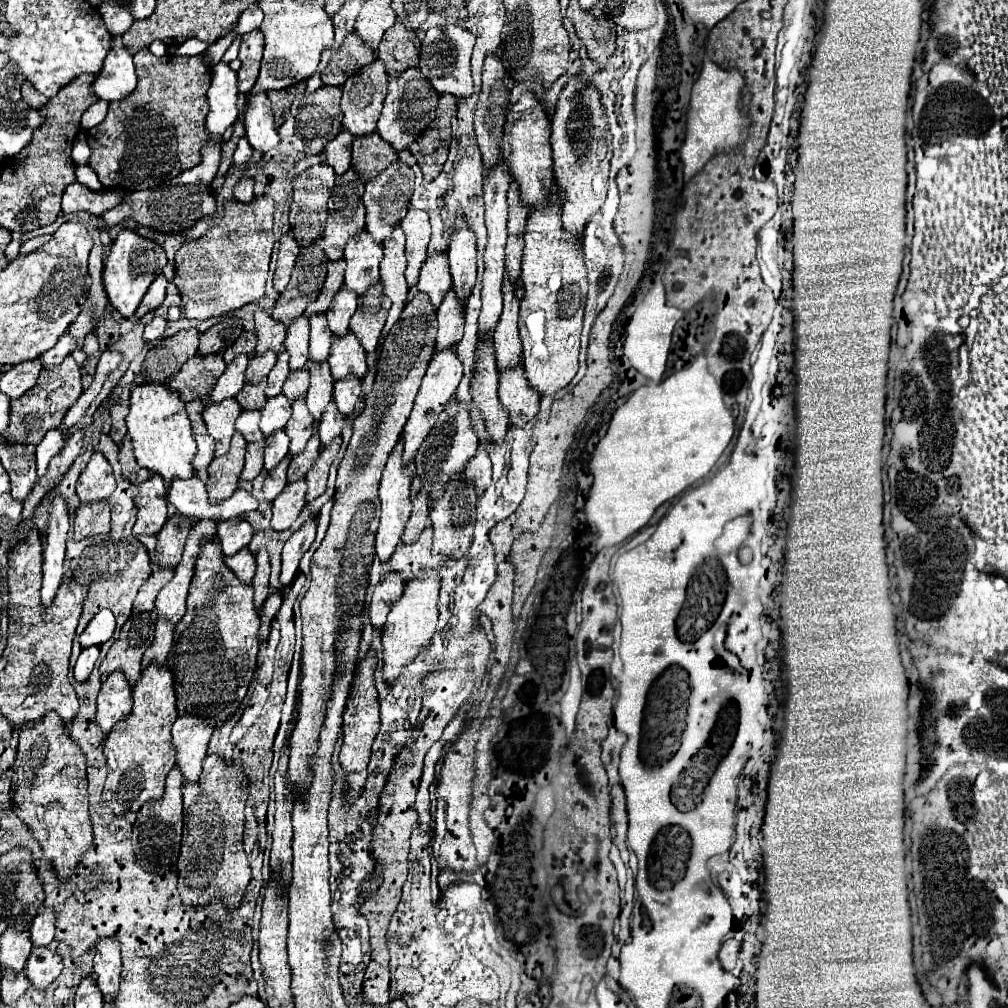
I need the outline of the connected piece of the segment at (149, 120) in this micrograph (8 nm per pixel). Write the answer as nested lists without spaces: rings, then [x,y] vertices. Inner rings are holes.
[[[148,48],[134,54],[134,64],[138,74],[136,90],[120,102],[110,102],[106,120],[86,130],[86,142],[90,146],[88,166],[94,168],[104,188],[120,186],[126,190],[148,190],[148,188],[168,184],[184,170],[190,170],[202,162],[200,150],[208,140],[206,90],[210,86],[210,66],[200,56],[156,58]]]

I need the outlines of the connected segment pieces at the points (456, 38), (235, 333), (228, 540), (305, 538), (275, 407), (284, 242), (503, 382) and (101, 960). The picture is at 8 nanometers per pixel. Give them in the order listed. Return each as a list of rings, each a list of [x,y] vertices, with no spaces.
[[[442,24],[428,28],[422,40],[420,48],[420,70],[432,86],[438,90],[438,94],[452,94],[456,98],[468,98],[472,94],[472,74],[470,74],[470,56],[474,48],[474,34],[458,24]]]
[[[236,316],[222,318],[210,330],[200,334],[200,354],[206,356],[206,354],[214,354],[214,352],[226,350],[242,334],[242,330],[244,328],[242,328],[242,320],[240,318],[236,318]]]
[[[244,518],[222,520],[218,524],[218,540],[226,556],[232,556],[236,554],[236,550],[248,546],[252,540],[252,534],[254,534],[252,526]]]
[[[310,516],[310,518],[302,524],[302,528],[296,530],[296,532],[288,538],[288,542],[286,542],[286,546],[284,546],[284,552],[282,552],[282,584],[284,584],[284,586],[288,586],[288,584],[294,580],[294,576],[296,576],[296,572],[298,572],[298,562],[300,562],[300,558],[304,556],[304,552],[306,552],[306,550],[310,548],[310,544],[314,542],[316,524],[318,524],[316,516]]]
[[[278,394],[274,398],[268,398],[266,406],[260,410],[262,420],[260,420],[260,430],[264,436],[274,434],[276,430],[282,430],[290,418],[290,402],[284,394]]]
[[[284,234],[280,238],[280,248],[278,248],[278,264],[276,264],[276,272],[274,272],[274,288],[276,292],[284,290],[284,286],[290,280],[294,262],[298,256],[298,242],[294,240],[292,234]]]
[[[522,362],[500,374],[500,402],[510,414],[510,424],[526,426],[534,422],[540,408],[540,394],[528,384]]]
[[[100,938],[96,942],[96,956],[94,956],[94,978],[106,996],[106,1000],[114,1000],[118,994],[120,984],[120,942],[116,938]]]

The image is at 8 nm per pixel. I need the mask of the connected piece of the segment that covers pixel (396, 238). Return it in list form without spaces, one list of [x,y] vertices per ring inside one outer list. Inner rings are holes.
[[[396,226],[392,236],[386,238],[382,244],[384,244],[384,258],[380,262],[380,276],[382,276],[382,284],[384,284],[384,294],[392,300],[392,308],[388,312],[388,320],[382,330],[382,336],[386,336],[390,332],[390,328],[398,322],[400,312],[404,310],[404,304],[406,304],[406,294],[408,294],[408,286],[406,286],[406,278],[404,278],[406,256],[404,256],[402,228]]]

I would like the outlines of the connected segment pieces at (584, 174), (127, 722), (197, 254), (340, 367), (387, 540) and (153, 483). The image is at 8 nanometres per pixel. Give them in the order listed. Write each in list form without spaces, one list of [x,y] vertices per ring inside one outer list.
[[[578,76],[568,78],[564,84],[556,112],[552,118],[552,150],[554,150],[554,176],[556,184],[564,194],[562,222],[564,228],[572,234],[582,234],[592,214],[606,200],[608,192],[608,174],[612,158],[612,136],[608,132],[606,110],[600,102],[600,90],[588,86],[590,82]]]
[[[150,664],[142,670],[134,684],[132,712],[120,720],[106,738],[104,754],[108,764],[108,778],[104,786],[104,800],[116,814],[138,812],[144,802],[164,794],[164,782],[176,764],[176,748],[172,746],[170,728],[178,718],[174,678],[168,666]]]
[[[268,196],[254,198],[248,204],[228,200],[224,204],[224,218],[218,224],[210,226],[202,238],[182,242],[176,252],[176,272],[172,282],[182,296],[182,310],[186,318],[206,320],[222,316],[264,296],[274,246],[272,214],[274,200]]]
[[[348,332],[346,336],[334,336],[332,346],[330,346],[330,356],[328,364],[332,370],[334,380],[346,378],[348,374],[364,376],[366,374],[366,352],[362,344],[358,342],[356,334]]]
[[[400,438],[398,444],[394,446],[394,450],[388,456],[388,464],[384,468],[384,476],[380,482],[380,500],[382,500],[382,518],[380,518],[380,526],[376,532],[376,554],[380,556],[382,562],[390,560],[390,556],[394,554],[396,546],[400,544],[400,536],[402,530],[410,518],[410,510],[412,510],[412,502],[410,502],[410,484],[412,484],[412,470],[406,466],[406,462],[402,460],[402,450],[404,450],[404,440]]]
[[[152,474],[146,482],[140,484],[134,504],[138,508],[138,520],[132,534],[158,534],[168,518],[166,486],[160,474]]]

